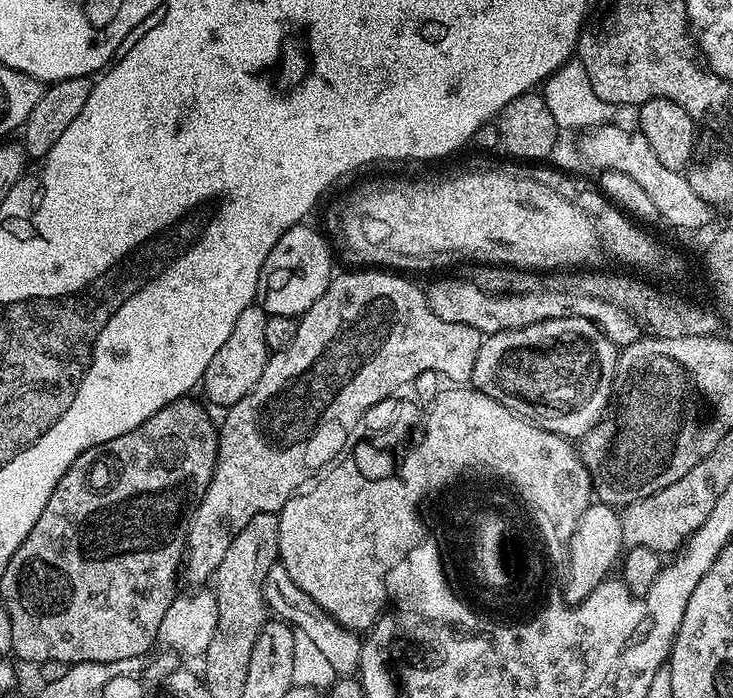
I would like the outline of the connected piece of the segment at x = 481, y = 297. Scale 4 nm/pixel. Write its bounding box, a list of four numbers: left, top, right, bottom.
[426,280,642,346]

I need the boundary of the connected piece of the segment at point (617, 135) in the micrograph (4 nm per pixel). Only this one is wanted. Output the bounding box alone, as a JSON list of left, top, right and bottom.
[579,122,714,230]

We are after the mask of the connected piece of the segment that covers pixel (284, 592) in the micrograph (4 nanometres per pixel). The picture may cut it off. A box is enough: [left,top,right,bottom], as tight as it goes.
[264,562,361,674]

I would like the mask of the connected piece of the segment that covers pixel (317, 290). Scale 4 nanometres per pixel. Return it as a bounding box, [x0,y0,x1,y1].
[258,223,334,318]

